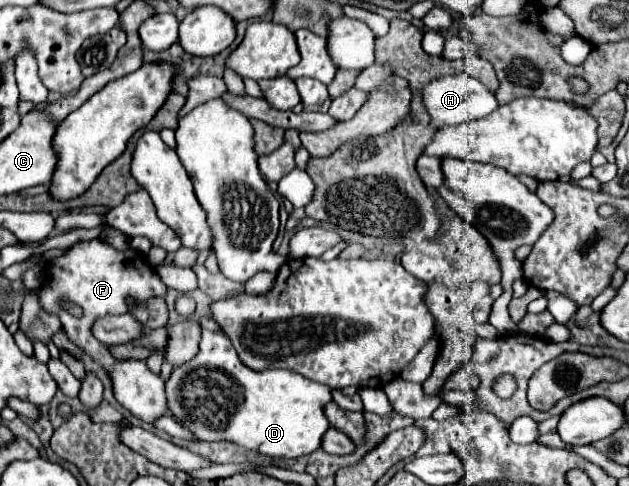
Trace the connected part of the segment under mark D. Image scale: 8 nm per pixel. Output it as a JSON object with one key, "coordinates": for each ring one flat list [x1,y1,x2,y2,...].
{"coordinates":[[202,329,202,347,198,355,174,369,172,377,166,381,168,411,176,415,198,439,202,441,230,441,252,451,260,451,268,457,300,457,308,455,322,445,322,435,328,429,328,419,324,415,324,405,332,399,330,387,314,383,288,369,270,371,250,371,238,359,230,339,222,333,212,333]]}

